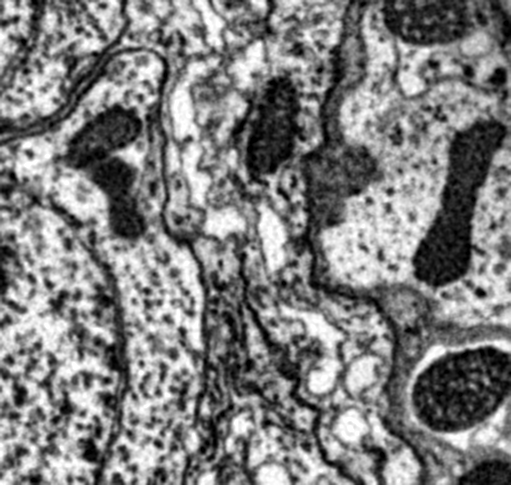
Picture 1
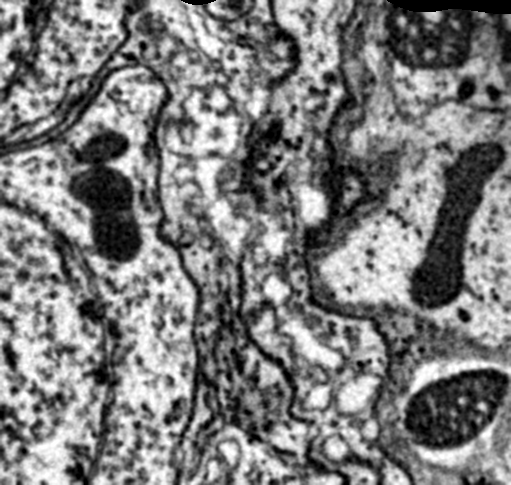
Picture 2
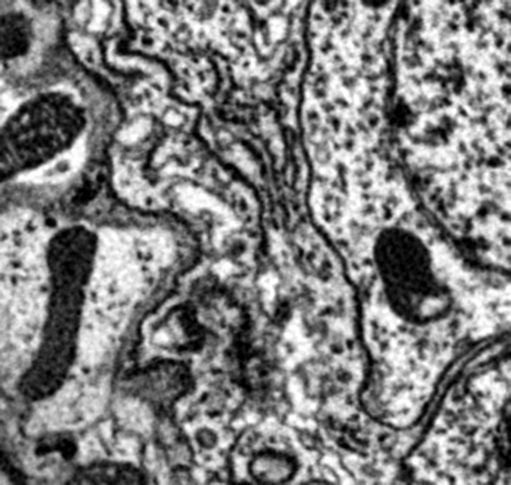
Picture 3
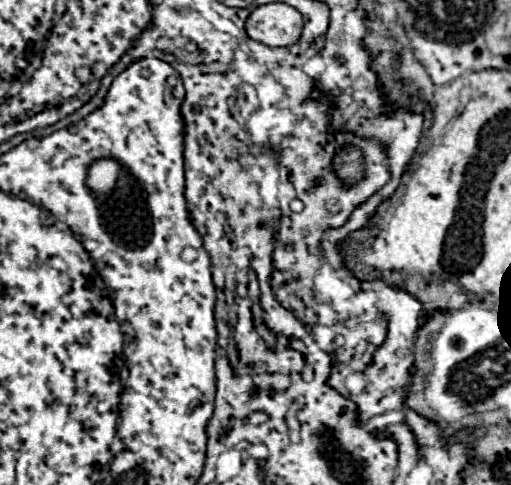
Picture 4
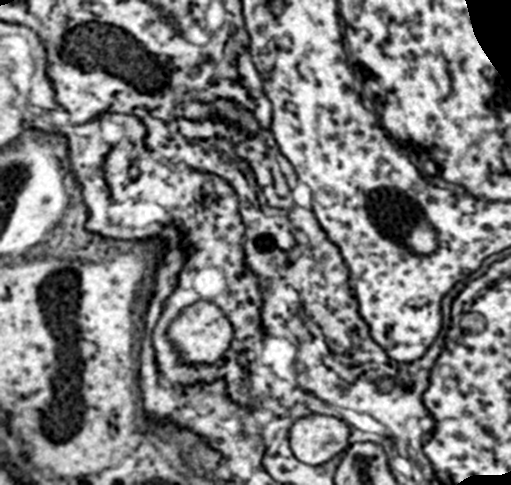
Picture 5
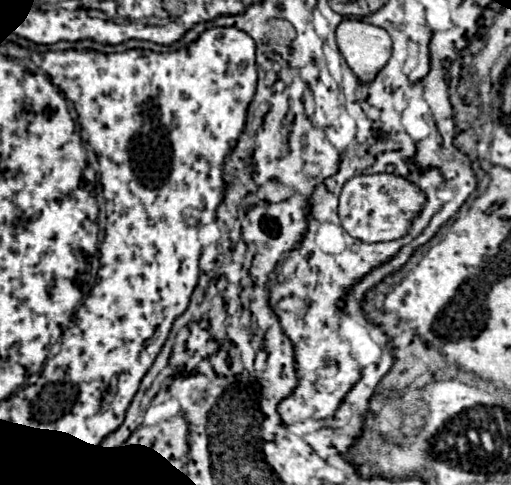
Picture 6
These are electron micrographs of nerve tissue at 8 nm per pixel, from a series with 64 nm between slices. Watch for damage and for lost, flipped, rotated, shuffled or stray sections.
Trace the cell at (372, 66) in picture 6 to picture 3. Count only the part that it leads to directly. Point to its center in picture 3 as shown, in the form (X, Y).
(271, 468)

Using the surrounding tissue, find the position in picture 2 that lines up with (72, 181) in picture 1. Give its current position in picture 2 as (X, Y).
(63, 195)

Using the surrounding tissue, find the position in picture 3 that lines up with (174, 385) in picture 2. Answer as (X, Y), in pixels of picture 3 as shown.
(325, 116)

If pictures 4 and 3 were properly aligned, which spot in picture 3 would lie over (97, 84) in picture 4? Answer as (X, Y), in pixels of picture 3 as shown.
(443, 390)

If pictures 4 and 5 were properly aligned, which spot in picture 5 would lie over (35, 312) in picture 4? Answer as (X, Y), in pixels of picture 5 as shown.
(452, 98)

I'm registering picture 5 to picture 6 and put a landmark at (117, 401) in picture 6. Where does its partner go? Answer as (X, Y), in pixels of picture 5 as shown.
(252, 8)

